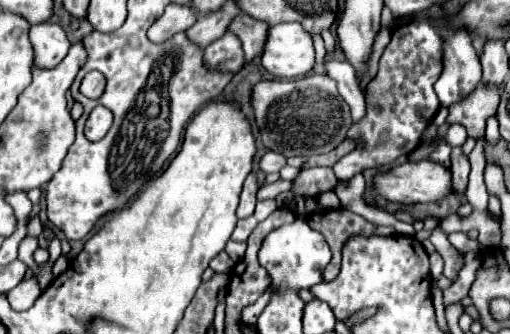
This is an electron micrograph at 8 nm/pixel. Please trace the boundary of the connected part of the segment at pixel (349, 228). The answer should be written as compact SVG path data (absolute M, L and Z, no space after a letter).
M346 208L338 210L318 210L308 216L310 228L320 232L326 242L330 244L332 250L332 260L324 270L324 282L332 282L340 274L340 250L346 242L346 238L354 234L380 234L380 236L390 236L394 234L392 226L374 226L368 220L364 220L358 214L352 214Z

